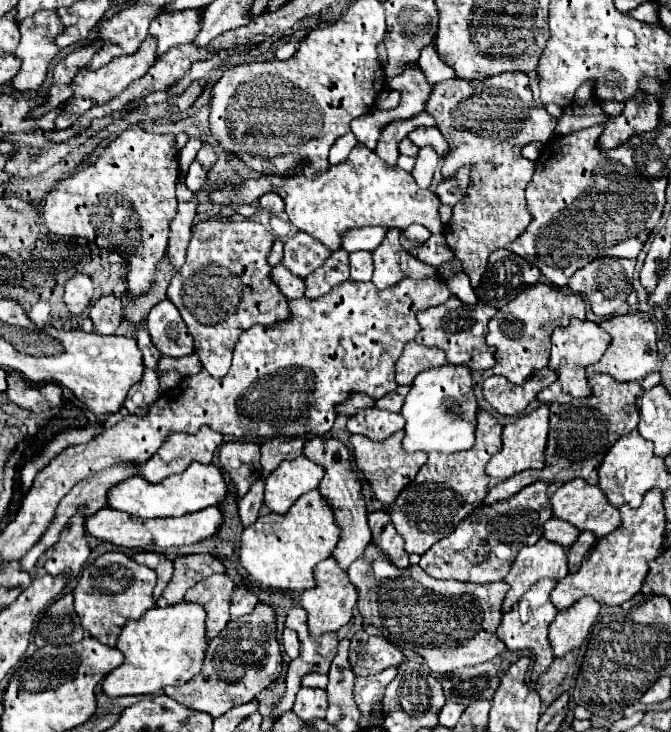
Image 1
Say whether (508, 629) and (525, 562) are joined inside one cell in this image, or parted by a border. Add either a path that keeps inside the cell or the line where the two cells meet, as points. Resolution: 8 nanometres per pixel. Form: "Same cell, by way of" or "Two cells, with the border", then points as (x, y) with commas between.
Two cells, with the border (502, 613), (509, 612), (539, 580), (551, 579), (556, 580), (556, 582)

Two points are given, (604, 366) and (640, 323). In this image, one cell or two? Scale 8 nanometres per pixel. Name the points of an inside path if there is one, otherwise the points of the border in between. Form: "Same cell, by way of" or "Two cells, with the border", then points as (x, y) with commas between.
Same cell, by way of (625, 349)

